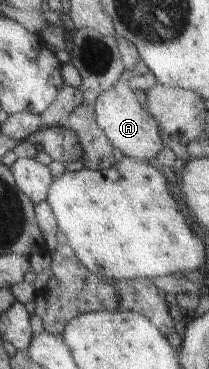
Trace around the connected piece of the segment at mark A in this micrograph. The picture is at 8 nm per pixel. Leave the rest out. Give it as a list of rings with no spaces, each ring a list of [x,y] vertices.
[[[116,80],[116,84],[98,95],[91,106],[99,131],[110,142],[111,147],[117,148],[123,156],[149,162],[163,148],[154,118],[138,104],[126,81]]]

